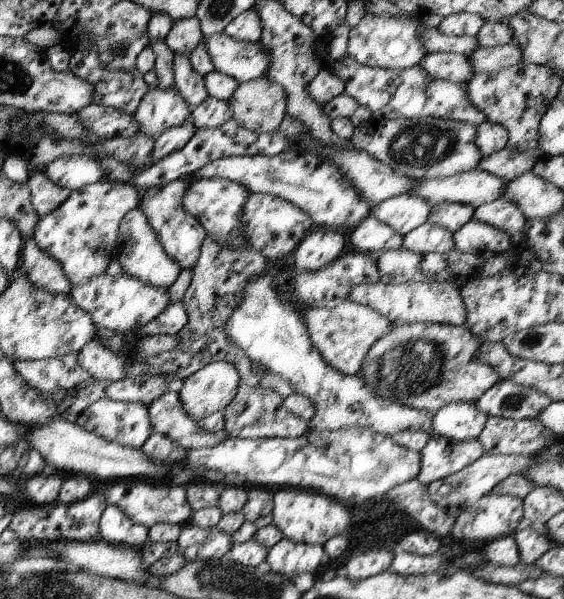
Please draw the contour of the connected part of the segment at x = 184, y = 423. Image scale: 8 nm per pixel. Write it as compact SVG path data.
M175 380L168 389L146 405L146 412L152 433L160 433L174 440L182 449L212 448L227 436L223 429L217 434L200 429L197 422L192 421L178 399L181 380Z

